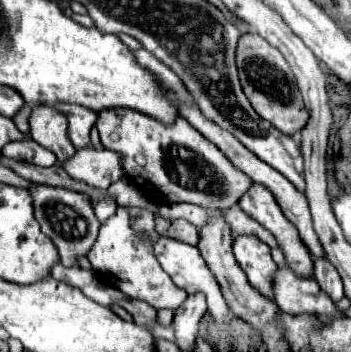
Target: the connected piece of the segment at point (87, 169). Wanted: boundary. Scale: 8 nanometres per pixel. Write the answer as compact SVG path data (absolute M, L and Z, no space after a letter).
M93 147L79 149L63 167L69 175L75 175L75 179L91 183L91 187L97 187L99 191L105 191L111 183L123 179L125 173L121 155L117 151Z

